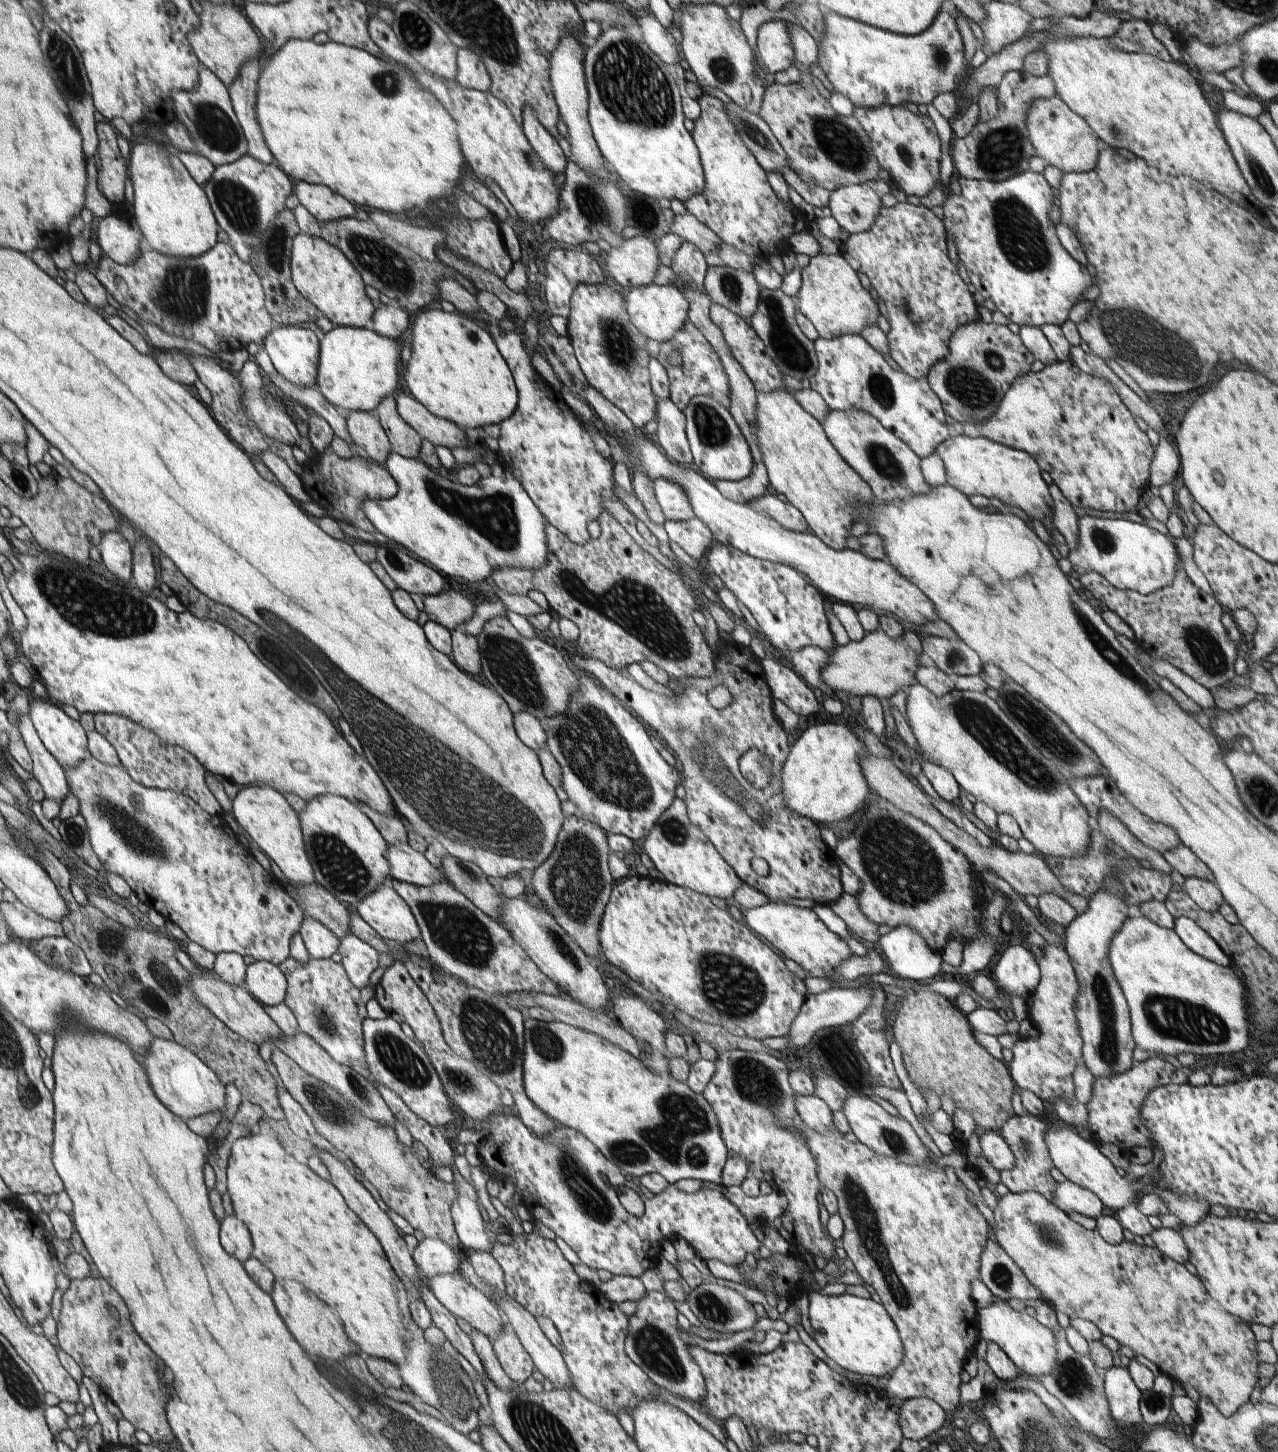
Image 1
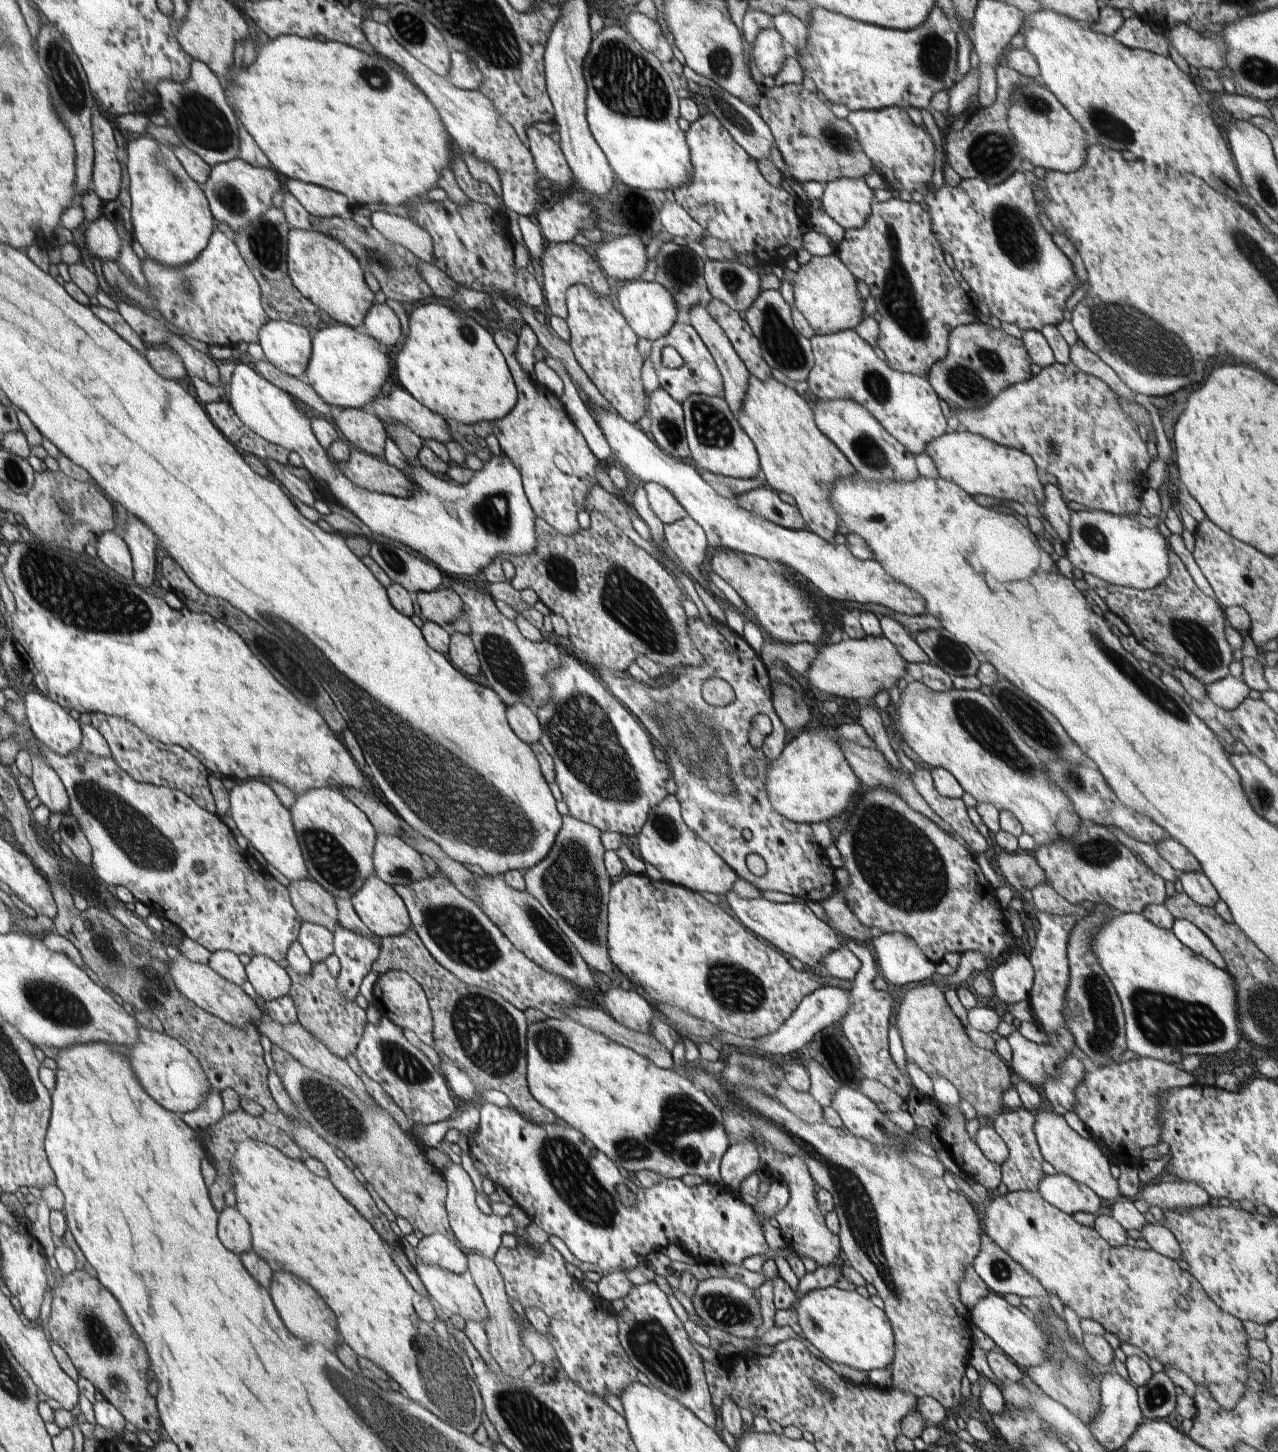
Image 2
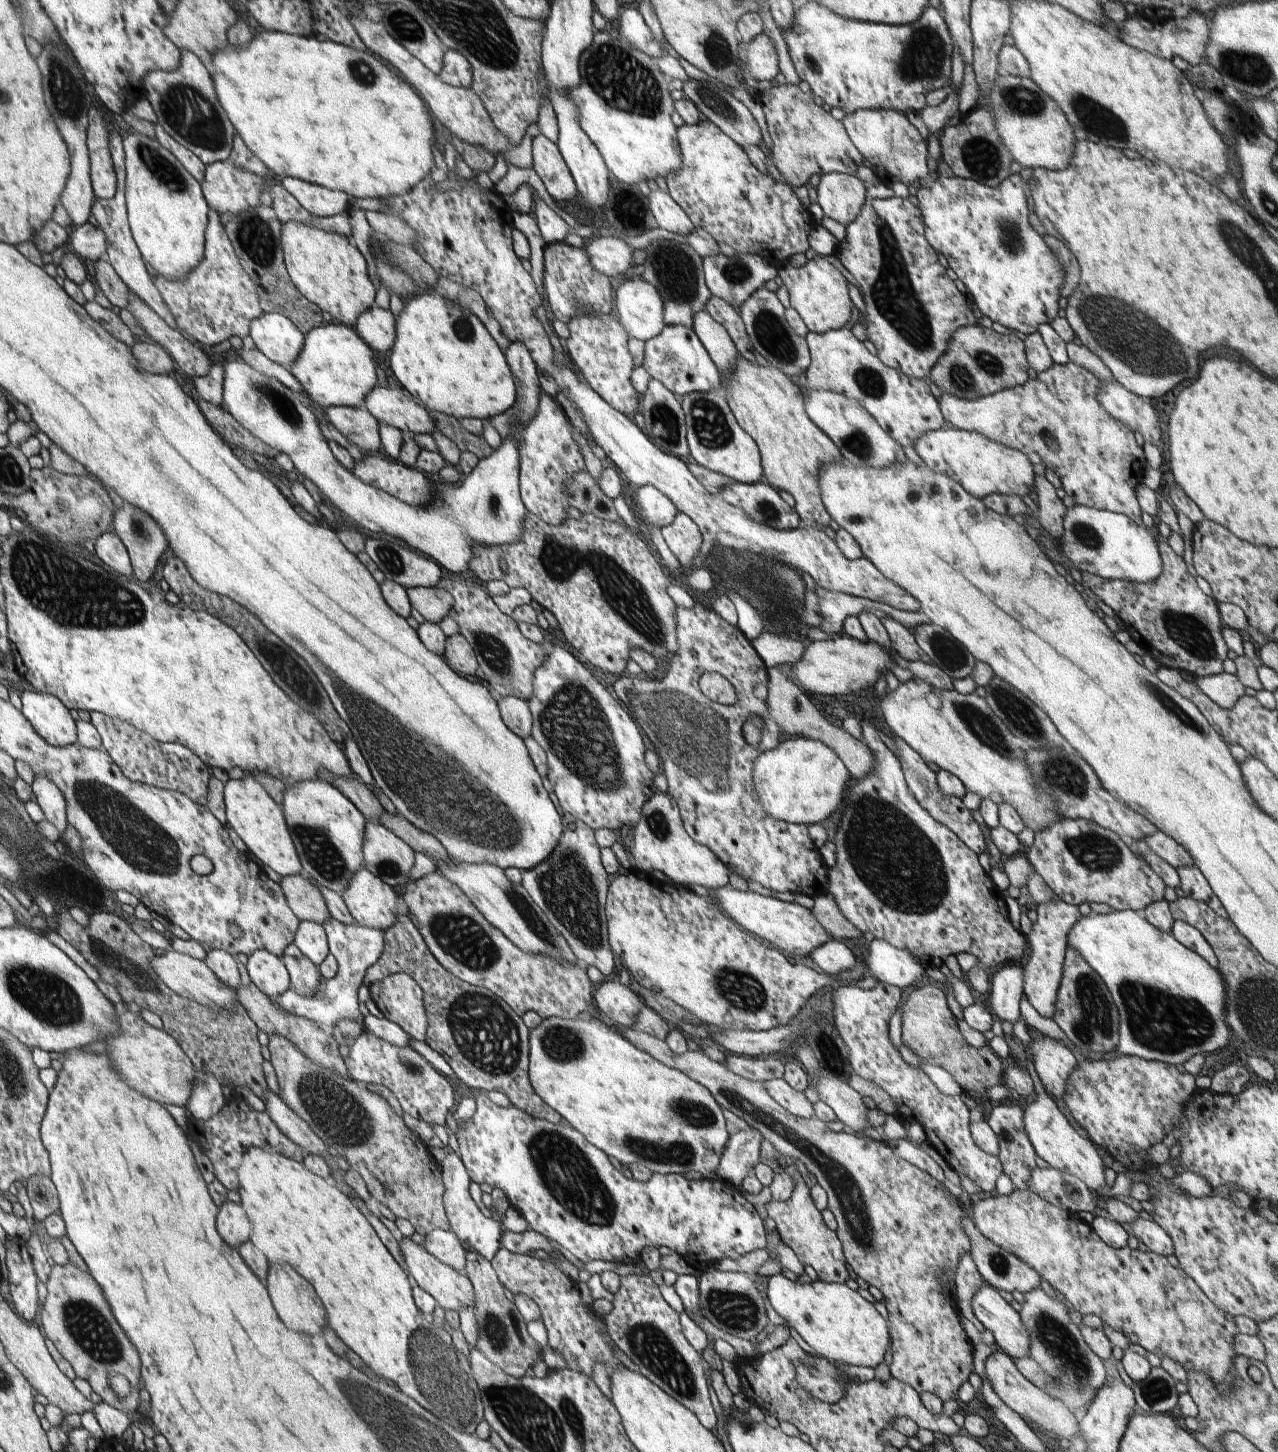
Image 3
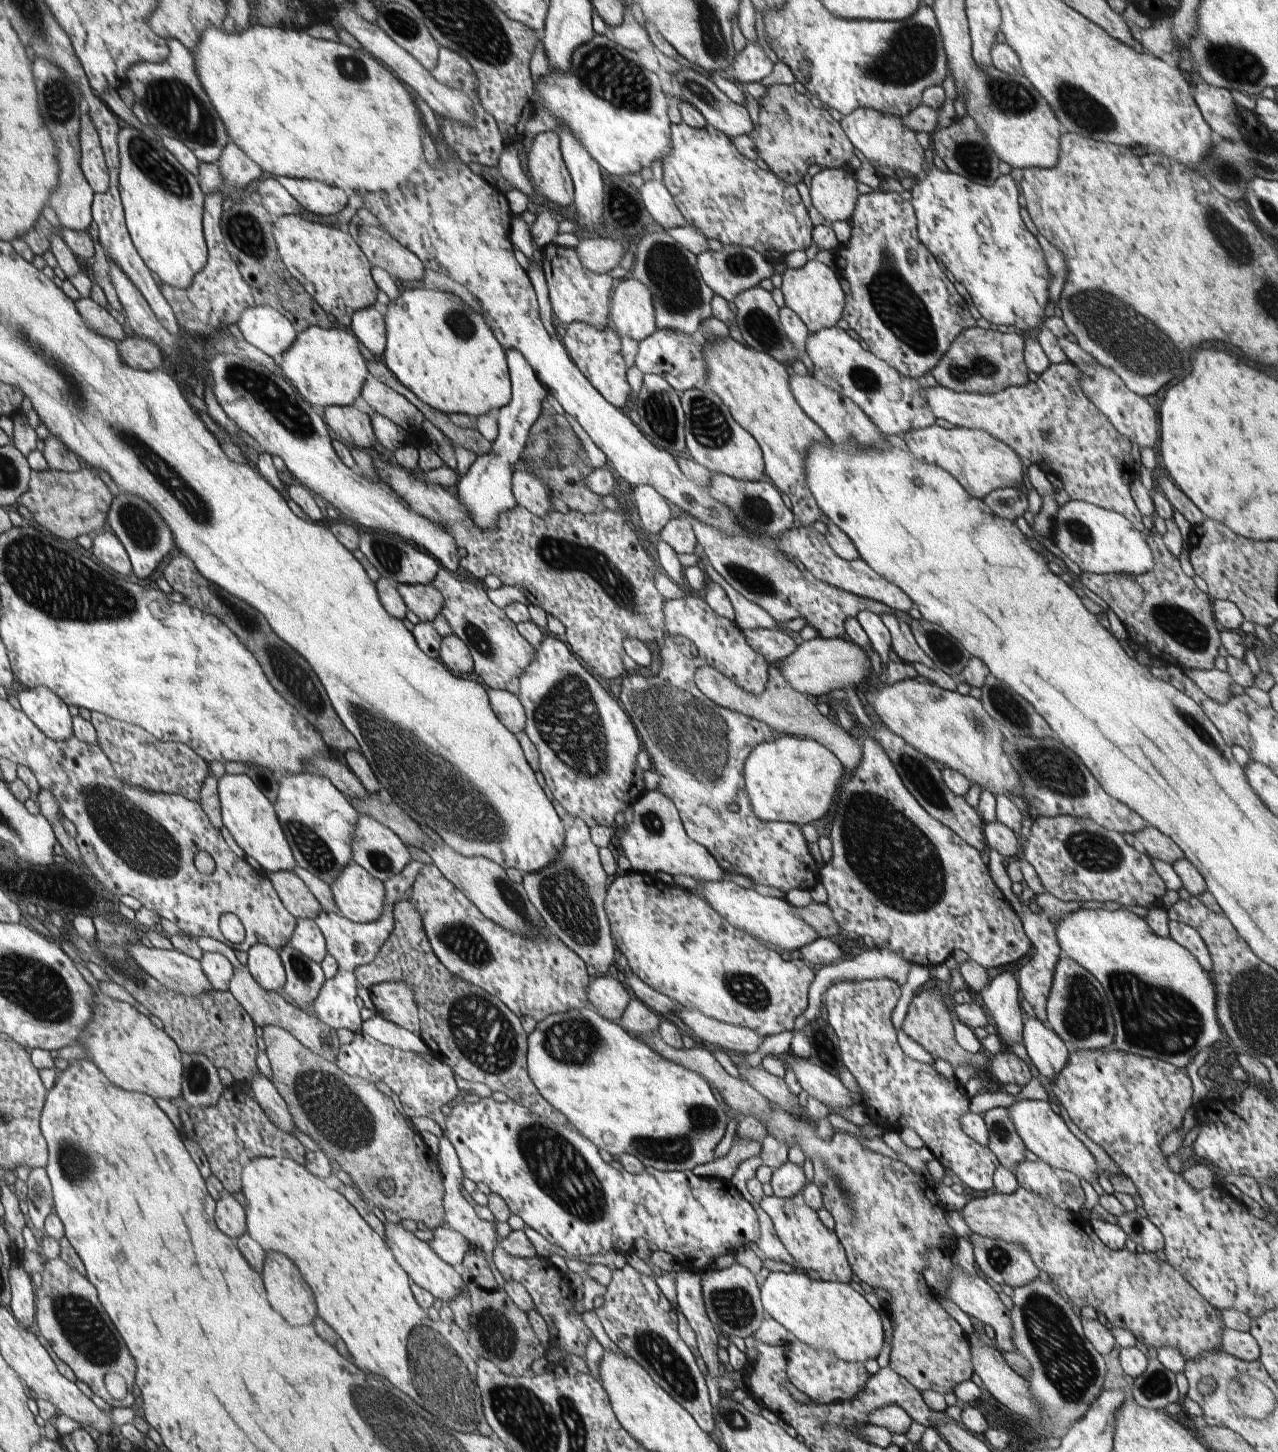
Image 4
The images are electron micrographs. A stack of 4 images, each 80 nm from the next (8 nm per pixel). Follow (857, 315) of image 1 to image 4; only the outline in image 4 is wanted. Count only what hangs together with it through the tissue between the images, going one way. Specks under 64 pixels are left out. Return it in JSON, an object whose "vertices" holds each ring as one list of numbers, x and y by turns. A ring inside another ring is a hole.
{"vertices":[[808,260,802,268,786,268,782,273,781,291,785,307,796,312,810,333,838,324,844,314,844,292,837,272,815,260]]}

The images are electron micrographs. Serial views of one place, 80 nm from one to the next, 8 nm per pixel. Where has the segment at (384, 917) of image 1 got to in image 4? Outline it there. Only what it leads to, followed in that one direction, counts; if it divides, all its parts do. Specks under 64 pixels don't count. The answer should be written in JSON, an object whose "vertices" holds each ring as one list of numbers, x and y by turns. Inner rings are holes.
{"vertices":[[351,863,342,870,336,882,330,884,334,902,340,910,340,915,348,918,354,923,376,922,382,916,384,909,384,883,375,878,370,872,364,870,362,866]]}

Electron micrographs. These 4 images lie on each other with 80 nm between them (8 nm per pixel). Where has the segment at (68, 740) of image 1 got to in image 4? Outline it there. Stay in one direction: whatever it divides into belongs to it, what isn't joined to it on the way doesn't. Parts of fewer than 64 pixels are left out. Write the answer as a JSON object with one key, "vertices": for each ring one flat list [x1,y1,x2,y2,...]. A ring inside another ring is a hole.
{"vertices":[[44,686,32,689,21,687,17,692,23,714,48,738,62,741,72,736,72,716,58,694]]}

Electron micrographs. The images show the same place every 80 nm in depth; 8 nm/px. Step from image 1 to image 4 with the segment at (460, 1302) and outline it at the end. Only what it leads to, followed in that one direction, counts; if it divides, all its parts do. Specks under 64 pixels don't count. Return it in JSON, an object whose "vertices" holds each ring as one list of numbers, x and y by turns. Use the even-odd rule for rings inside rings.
{"vertices":[[386,1222,384,1228,384,1242,387,1242,388,1250,392,1251,396,1262,399,1262,403,1270,408,1272,417,1286,428,1290,434,1299,440,1299,444,1304,454,1300,460,1292,464,1292,466,1286,462,1276,450,1264,444,1262,428,1243,419,1240,414,1233,406,1230,400,1223]]}

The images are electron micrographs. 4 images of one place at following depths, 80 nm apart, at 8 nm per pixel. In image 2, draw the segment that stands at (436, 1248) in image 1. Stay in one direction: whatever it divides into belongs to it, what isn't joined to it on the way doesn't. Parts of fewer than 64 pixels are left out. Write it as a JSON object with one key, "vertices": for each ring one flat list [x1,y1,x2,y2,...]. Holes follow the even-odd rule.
{"vertices":[[446,1233,424,1236,415,1252,426,1264,436,1264,440,1268,459,1274,468,1271,466,1254,460,1249,457,1240,450,1238]]}

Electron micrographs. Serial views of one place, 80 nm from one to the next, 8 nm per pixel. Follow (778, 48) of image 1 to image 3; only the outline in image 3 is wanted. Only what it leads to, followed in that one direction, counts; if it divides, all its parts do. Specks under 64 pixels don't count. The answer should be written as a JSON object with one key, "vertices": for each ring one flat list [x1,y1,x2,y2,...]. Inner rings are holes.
{"vertices":[[764,32,750,41,746,60,746,69,756,80,779,81,778,54,772,40]]}

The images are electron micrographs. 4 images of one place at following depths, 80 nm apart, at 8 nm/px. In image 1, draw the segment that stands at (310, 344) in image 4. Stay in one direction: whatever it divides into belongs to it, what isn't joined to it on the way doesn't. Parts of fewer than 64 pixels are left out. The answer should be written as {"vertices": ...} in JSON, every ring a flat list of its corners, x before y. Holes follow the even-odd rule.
{"vertices":[[334,326,319,342,322,349,314,387,341,412,375,413,382,399,398,390,401,351,396,339,384,338,370,328]]}

